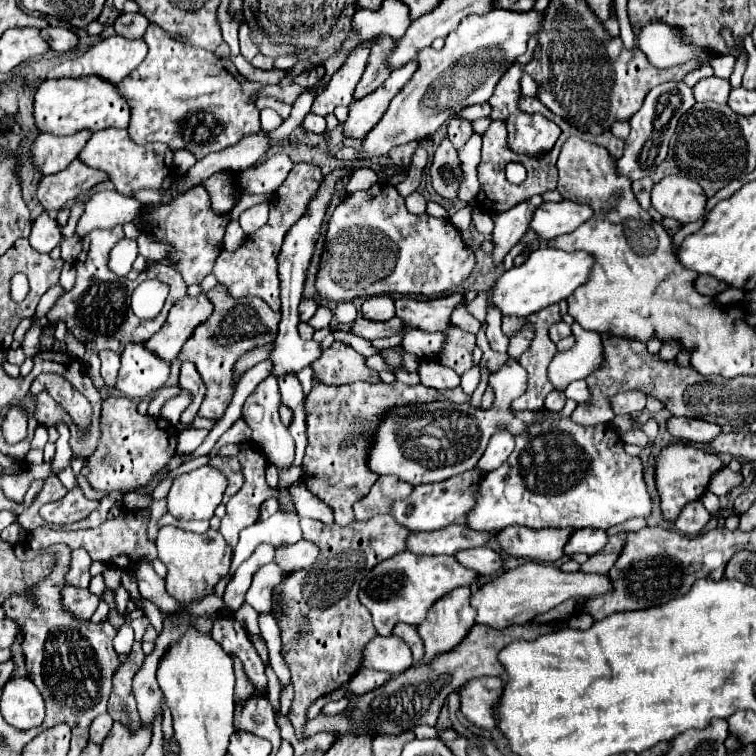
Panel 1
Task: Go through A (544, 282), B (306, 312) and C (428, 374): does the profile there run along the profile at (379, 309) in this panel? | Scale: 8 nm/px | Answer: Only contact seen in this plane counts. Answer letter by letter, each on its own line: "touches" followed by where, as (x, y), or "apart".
A: apart
B: apart
C: apart

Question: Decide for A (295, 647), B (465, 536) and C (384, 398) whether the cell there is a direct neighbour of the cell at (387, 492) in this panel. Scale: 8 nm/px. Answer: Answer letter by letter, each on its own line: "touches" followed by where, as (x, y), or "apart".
A: touches (371, 517)
B: apart
C: touches (362, 497)

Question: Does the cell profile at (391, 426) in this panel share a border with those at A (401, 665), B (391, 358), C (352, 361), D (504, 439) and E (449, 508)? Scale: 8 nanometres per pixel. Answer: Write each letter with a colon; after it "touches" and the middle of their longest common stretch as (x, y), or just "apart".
A: apart
B: apart
C: apart
D: touches (489, 441)
E: touches (445, 479)

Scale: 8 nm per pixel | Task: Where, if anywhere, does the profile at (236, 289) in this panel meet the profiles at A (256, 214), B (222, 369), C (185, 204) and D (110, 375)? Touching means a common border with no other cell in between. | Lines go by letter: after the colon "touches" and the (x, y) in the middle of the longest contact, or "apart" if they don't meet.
A: touches (266, 220)
B: touches (248, 295)
C: touches (215, 261)
D: apart

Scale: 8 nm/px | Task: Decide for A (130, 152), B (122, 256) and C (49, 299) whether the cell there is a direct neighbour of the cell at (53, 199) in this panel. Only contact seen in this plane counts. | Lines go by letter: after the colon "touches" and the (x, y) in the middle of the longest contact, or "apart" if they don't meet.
A: touches (94, 168)
B: apart
C: apart

